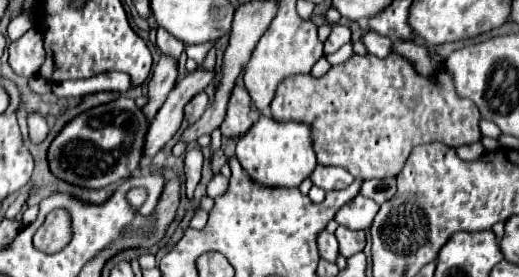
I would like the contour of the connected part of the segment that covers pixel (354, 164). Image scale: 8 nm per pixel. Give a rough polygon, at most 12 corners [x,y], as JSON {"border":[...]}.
{"border":[[355,55],[287,77],[275,121],[317,165],[397,177],[415,145],[481,139],[445,69]]}

